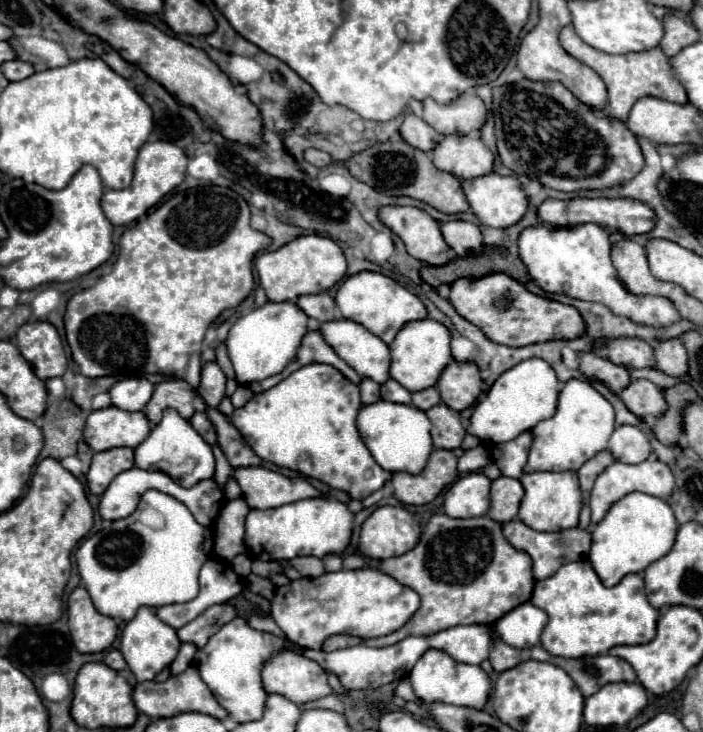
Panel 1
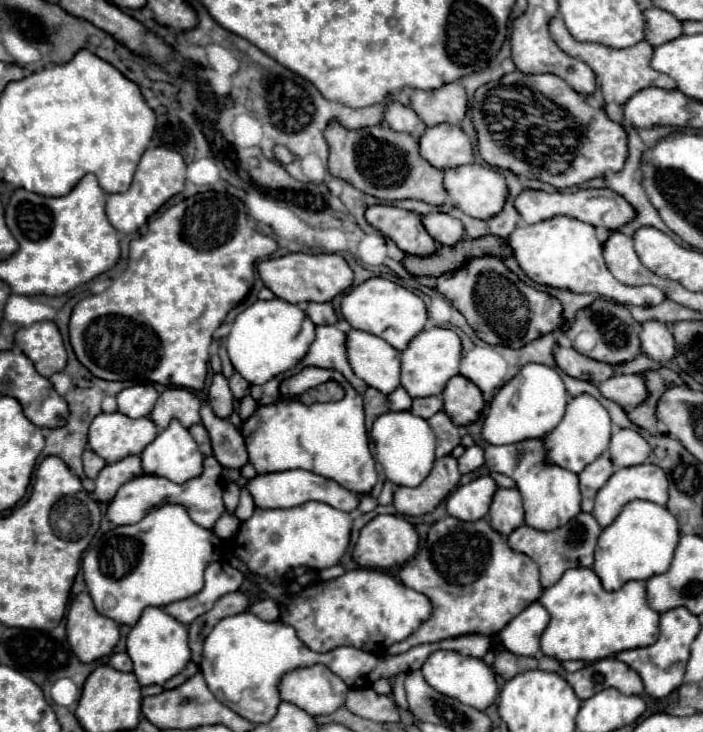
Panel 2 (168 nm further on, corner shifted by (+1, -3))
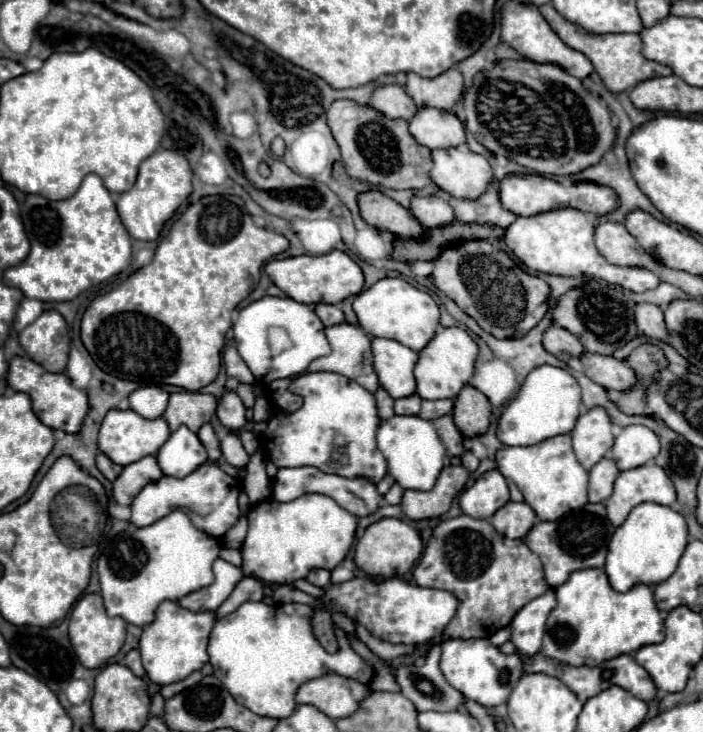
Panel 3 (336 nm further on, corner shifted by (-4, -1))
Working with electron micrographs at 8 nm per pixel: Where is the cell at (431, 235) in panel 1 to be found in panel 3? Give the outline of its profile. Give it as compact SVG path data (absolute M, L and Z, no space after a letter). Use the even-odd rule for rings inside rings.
M379 191L359 195L359 209L361 217L369 225L391 231L399 239L417 239L417 235L421 235L423 231L421 223L417 223L409 209L405 209L403 205L395 203L393 199Z

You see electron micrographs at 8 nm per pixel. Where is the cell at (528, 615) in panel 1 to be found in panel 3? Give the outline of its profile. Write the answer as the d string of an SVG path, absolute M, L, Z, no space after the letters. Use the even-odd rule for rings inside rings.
M549 589L545 595L533 599L527 603L511 621L509 629L513 633L511 641L513 645L523 653L539 653L541 641L545 635L545 619L549 617L549 611L555 607L555 593Z

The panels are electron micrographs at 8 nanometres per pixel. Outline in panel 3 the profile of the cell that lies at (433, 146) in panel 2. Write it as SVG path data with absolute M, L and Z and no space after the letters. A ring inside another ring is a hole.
M423 107L409 121L409 131L417 143L433 149L465 145L465 127L455 113Z

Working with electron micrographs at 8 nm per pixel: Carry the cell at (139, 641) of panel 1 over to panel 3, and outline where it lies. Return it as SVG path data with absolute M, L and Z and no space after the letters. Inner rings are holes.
M163 601L157 607L153 623L143 627L141 639L139 639L139 653L143 667L147 671L147 677L157 685L169 685L175 681L185 679L189 673L201 669L209 657L207 657L207 639L213 629L213 613L193 613L189 609L179 607L175 601Z

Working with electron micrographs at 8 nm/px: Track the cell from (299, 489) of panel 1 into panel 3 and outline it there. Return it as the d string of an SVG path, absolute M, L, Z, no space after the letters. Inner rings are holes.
M295 467L295 469L279 469L279 473L273 479L273 499L279 503L287 503L293 501L301 495L307 493L319 493L319 495L327 495L331 499L335 499L343 509L347 509L349 513L357 515L357 517L365 517L369 513L373 513L379 507L381 495L377 493L375 485L369 483L367 479L345 479L339 475L329 475L323 473L315 467Z

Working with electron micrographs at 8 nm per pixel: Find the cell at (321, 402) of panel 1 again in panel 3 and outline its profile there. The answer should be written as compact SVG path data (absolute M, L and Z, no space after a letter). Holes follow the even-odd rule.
M303 373L289 385L291 393L301 395L303 407L291 415L279 413L267 423L265 433L275 433L275 445L267 445L267 457L277 467L311 465L325 473L347 479L365 477L379 483L387 473L387 463L375 443L379 417L375 397L359 383L339 373Z

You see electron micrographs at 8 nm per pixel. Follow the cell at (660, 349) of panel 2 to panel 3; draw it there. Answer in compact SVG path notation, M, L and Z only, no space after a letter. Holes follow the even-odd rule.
M641 303L635 307L635 323L637 329L657 341L667 343L669 341L669 331L665 327L665 317L663 317L663 309L657 305L649 305L649 303Z

